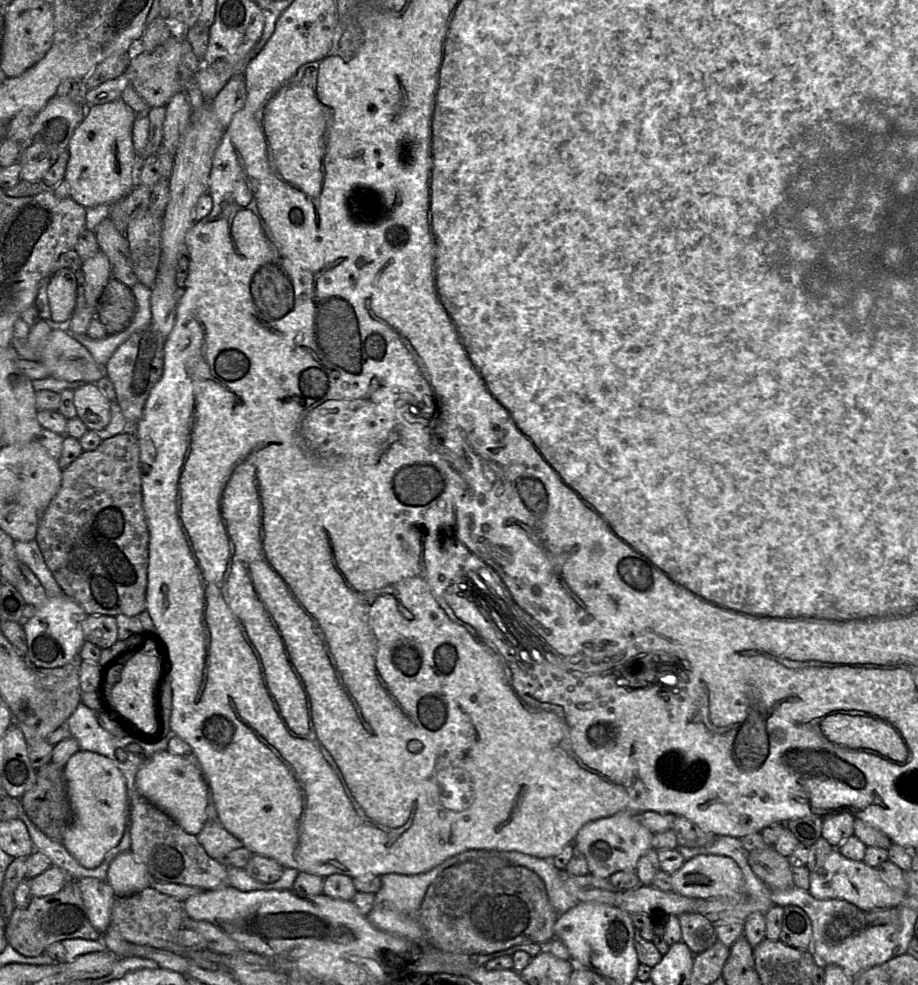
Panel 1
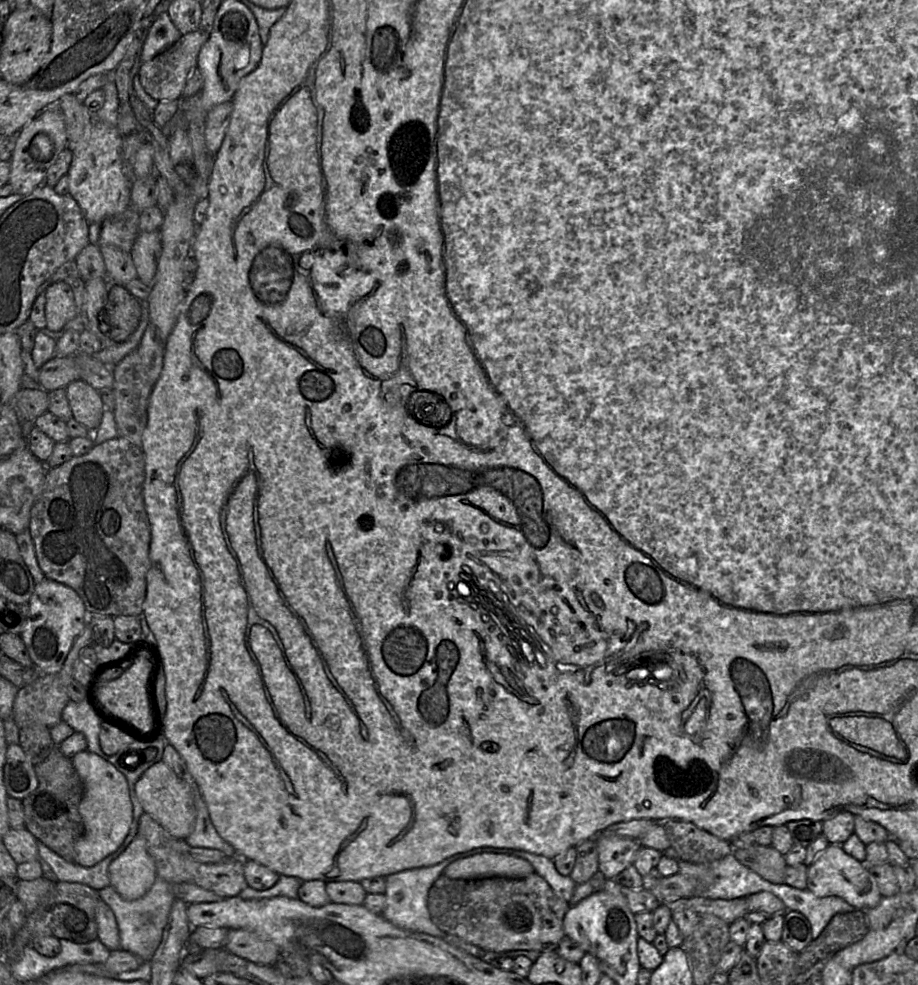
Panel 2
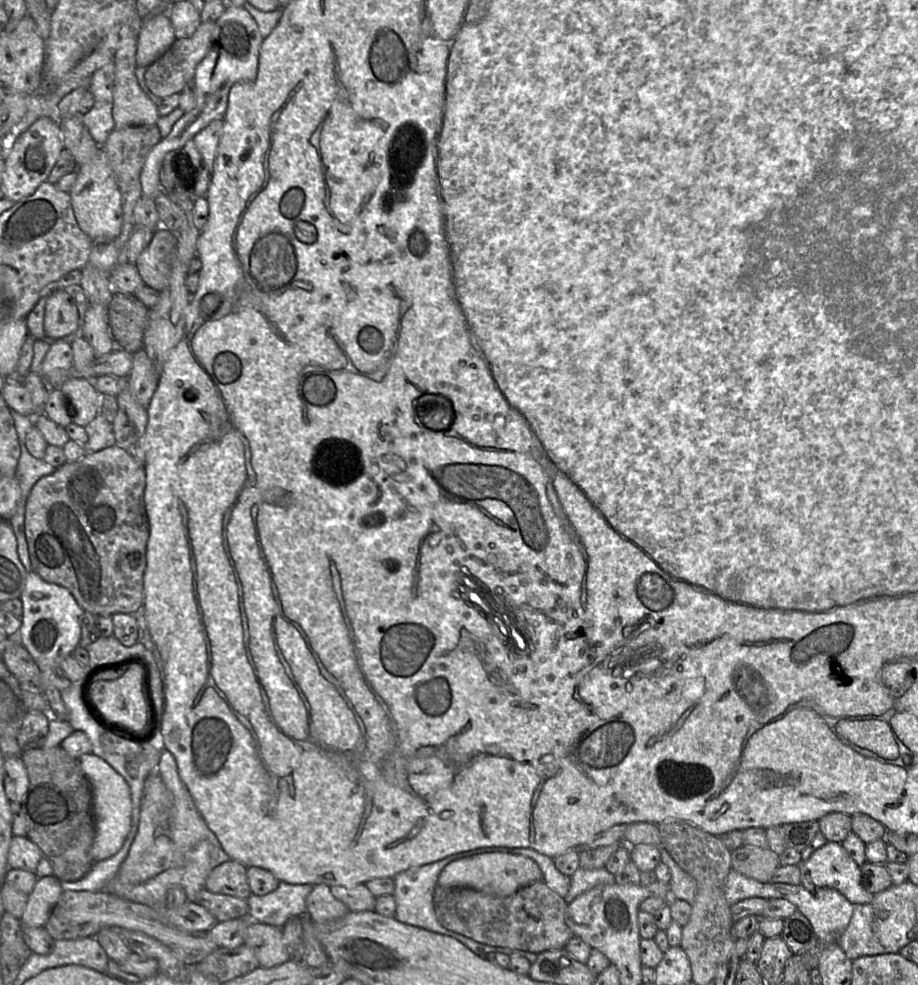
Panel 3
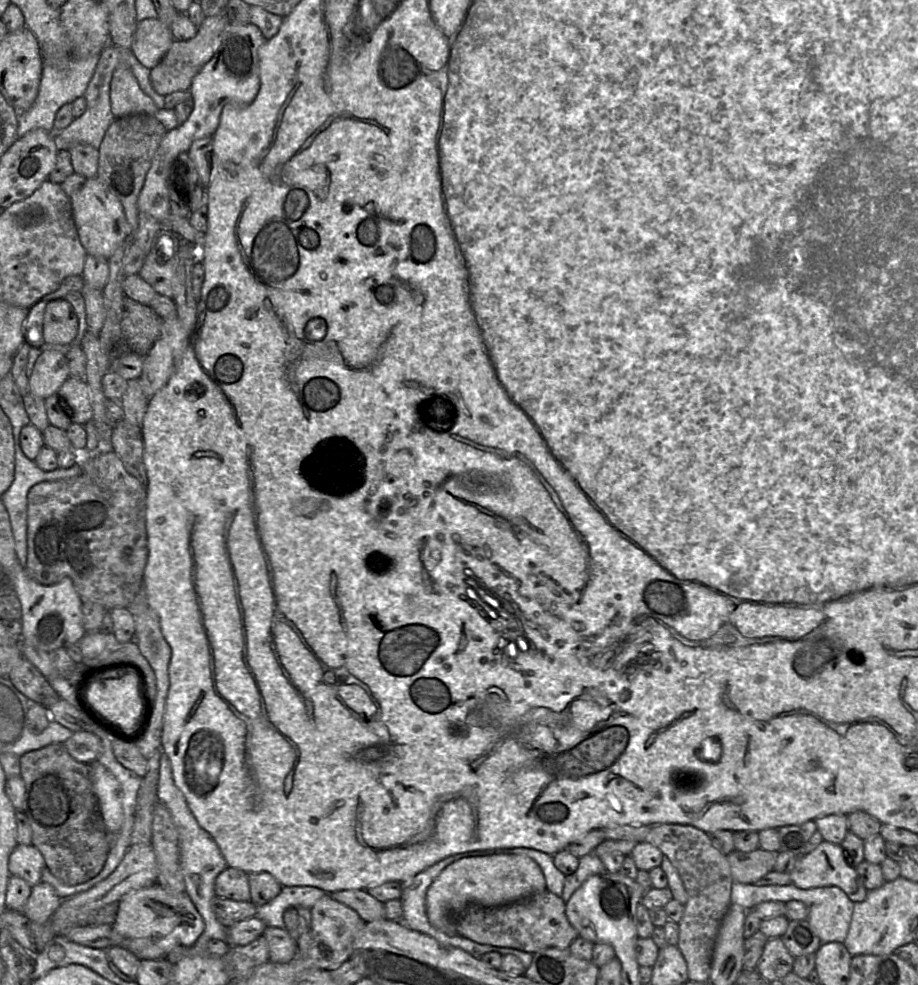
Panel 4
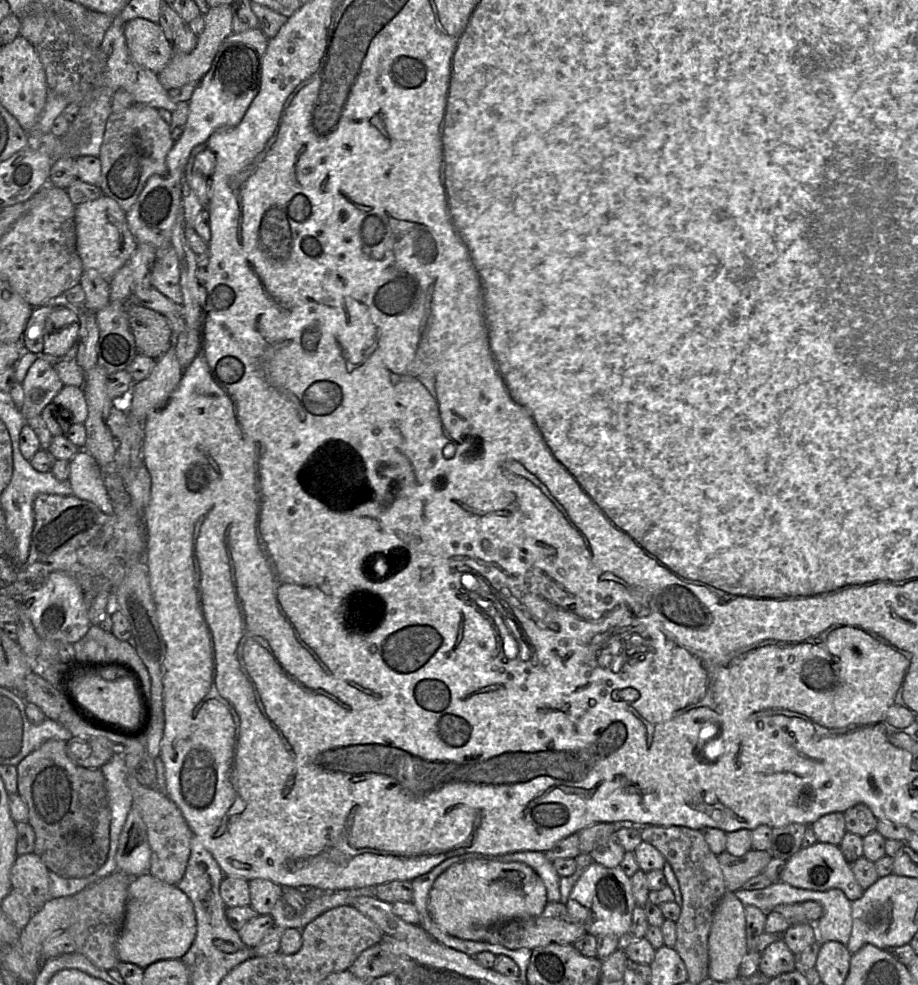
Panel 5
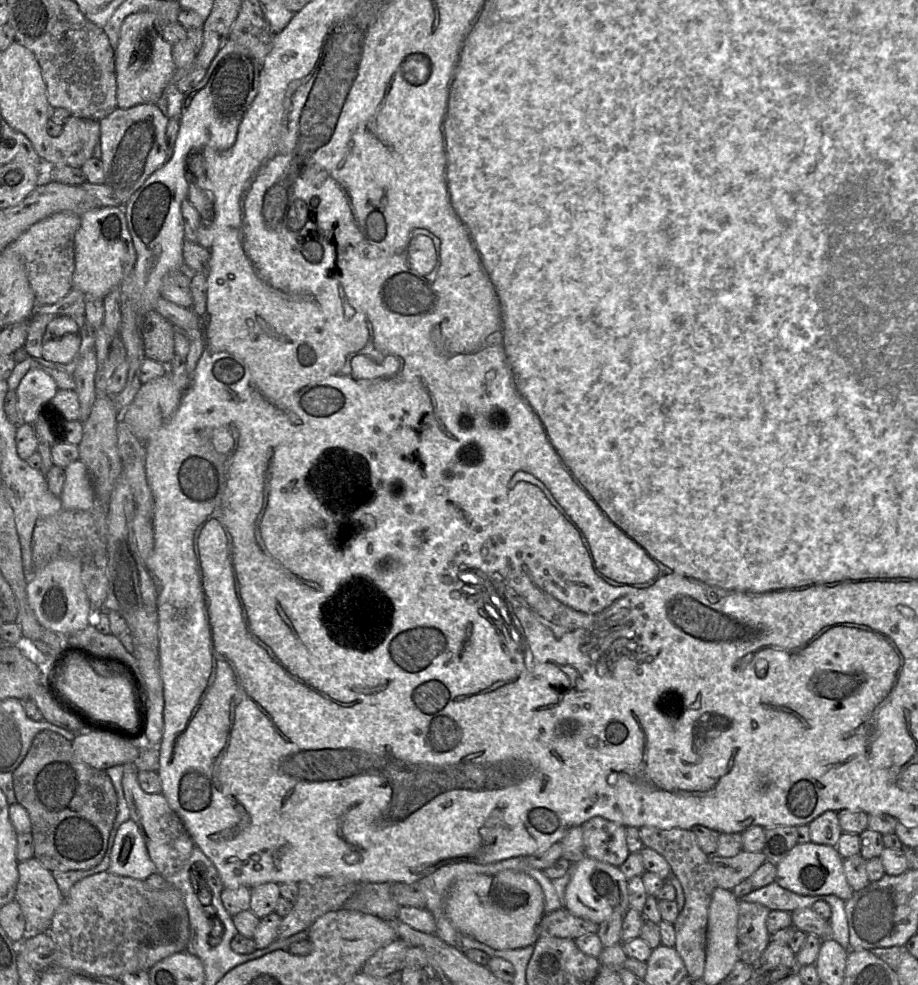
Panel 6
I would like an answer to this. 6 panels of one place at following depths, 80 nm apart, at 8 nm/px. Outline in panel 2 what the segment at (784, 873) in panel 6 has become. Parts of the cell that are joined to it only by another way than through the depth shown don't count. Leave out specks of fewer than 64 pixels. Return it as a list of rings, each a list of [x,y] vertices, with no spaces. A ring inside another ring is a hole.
[[[830,844],[808,866],[806,889],[818,897],[840,897],[856,909],[873,908],[882,899],[878,885],[868,871],[867,865],[845,853],[840,844]]]

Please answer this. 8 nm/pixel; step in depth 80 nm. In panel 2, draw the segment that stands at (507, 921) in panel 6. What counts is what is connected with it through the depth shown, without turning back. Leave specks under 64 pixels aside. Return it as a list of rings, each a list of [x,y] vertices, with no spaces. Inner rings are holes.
[[[479,853],[449,864],[443,875],[451,879],[521,879],[535,870],[526,860],[499,853]]]

